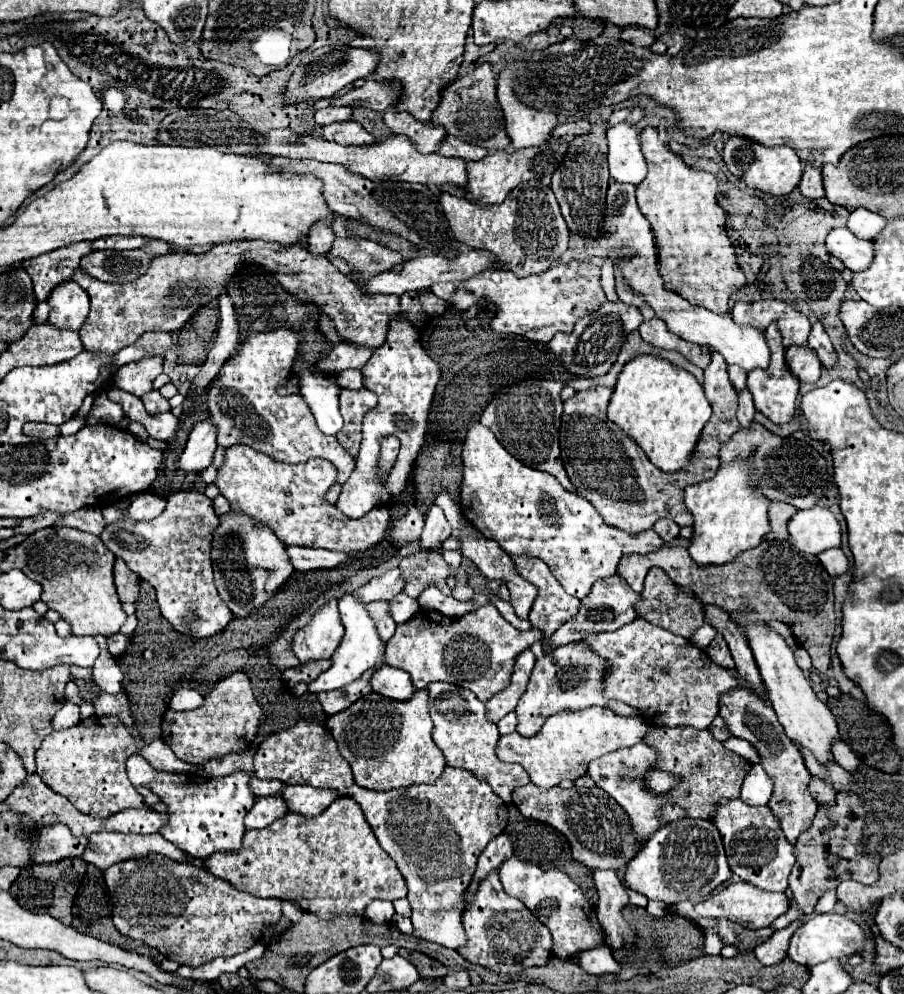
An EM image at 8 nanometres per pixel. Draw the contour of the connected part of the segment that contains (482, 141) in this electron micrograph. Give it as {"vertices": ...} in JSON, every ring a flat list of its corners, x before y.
{"vertices":[[476,64,474,72,454,80,448,88,442,92,442,100,432,116,434,126,442,126,448,134,462,138,468,144,494,150,508,150,510,138,504,130,504,116,502,108,496,100,496,74,492,72,490,64]]}

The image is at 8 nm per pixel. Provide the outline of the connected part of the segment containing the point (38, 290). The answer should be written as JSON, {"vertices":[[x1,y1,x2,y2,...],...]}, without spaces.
{"vertices":[[78,242,78,244,72,244,72,246,66,246,66,248,24,260,22,266,34,282,36,300,38,302,48,300,50,292,56,286,72,280,76,268,80,264,80,258,84,258,92,250,94,250,92,244]]}

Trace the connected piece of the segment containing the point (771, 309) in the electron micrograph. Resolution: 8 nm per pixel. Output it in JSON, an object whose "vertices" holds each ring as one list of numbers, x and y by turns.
{"vertices":[[758,300,752,304,736,302,732,306,732,318,736,324,754,326,760,330,766,330,770,322,776,322,778,330,782,332,784,348,804,346,810,334,808,318,780,300]]}

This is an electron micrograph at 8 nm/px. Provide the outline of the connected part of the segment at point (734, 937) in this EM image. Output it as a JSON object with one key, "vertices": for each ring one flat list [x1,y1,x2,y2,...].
{"vertices":[[716,918,714,928,716,928,716,934,720,936,722,944,724,946,736,946,738,952,754,950,758,944,766,942,774,932,772,926,762,928,762,930,748,930,748,928,740,926,728,918]]}

